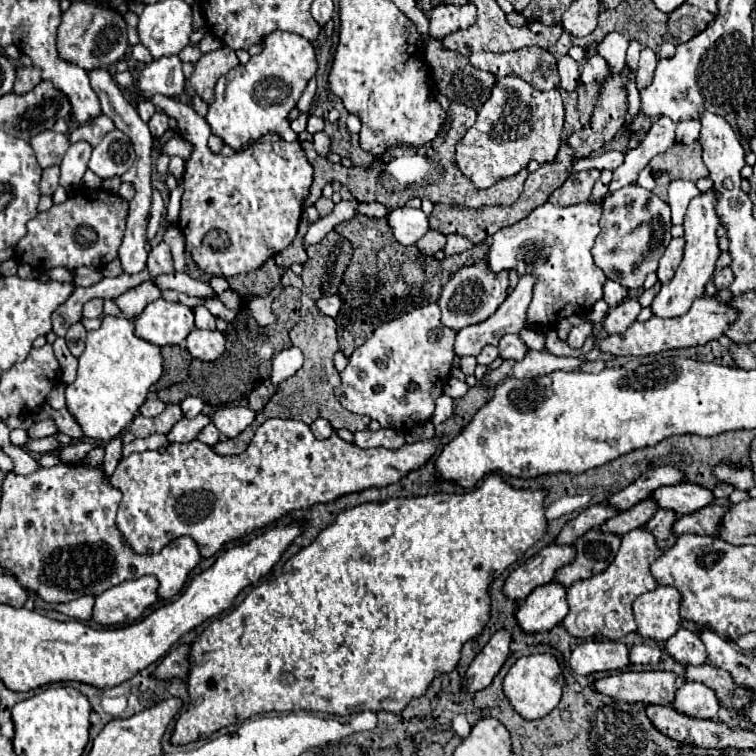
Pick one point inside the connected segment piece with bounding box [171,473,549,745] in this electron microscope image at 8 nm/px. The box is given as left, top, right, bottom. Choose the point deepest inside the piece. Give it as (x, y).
(363, 619)

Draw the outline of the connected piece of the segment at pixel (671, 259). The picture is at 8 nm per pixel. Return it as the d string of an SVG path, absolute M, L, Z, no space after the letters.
M679 237L679 239L671 239L669 247L665 249L663 257L659 259L659 269L657 269L657 275L659 275L659 281L661 283L667 283L673 273L677 271L681 259L683 259L683 245L685 245L685 239Z

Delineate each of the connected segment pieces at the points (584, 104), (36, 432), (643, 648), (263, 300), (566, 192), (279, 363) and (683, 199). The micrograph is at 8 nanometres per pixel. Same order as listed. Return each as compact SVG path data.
M589 83L577 85L577 93L579 93L579 115L581 115L581 125L587 127L595 109L595 101L599 95L599 83Z
M43 419L39 423L35 423L29 431L29 437L31 439L39 439L39 437L49 437L49 435L55 435L57 433L57 425L53 419Z
M633 645L631 647L631 663L641 663L641 665L657 665L659 661L663 661L663 657L667 657L665 649L655 647L655 645Z
M269 293L269 295L265 295L265 297L251 297L249 301L247 301L247 307L249 307L249 311L251 311L251 315L253 315L253 319L257 321L257 325L271 325L271 323L275 323L275 315L271 313L271 303L273 303L273 295Z
M589 169L589 171L581 171L577 175L569 175L569 179L553 191L553 195L549 197L549 203L553 205L577 205L577 203L585 203L591 197L591 189L595 185L595 181L599 179L601 171L597 169Z
M289 347L283 349L275 359L273 359L273 369L271 369L271 385L275 387L275 391L279 389L279 385L293 377L303 365L303 353L297 347Z
M673 179L669 185L669 207L671 207L671 217L673 217L673 225L681 225L685 221L685 213L687 207L691 203L693 197L699 197L701 191L695 187L693 181L685 181L685 179Z

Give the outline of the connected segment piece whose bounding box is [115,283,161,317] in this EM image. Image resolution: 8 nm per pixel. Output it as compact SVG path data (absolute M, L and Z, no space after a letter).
M145 283L145 285L139 285L137 289L129 289L129 293L123 293L121 297L117 297L115 303L119 305L119 309L125 317L137 317L143 313L143 309L149 303L153 303L159 297L161 297L161 291L157 289L157 285Z

